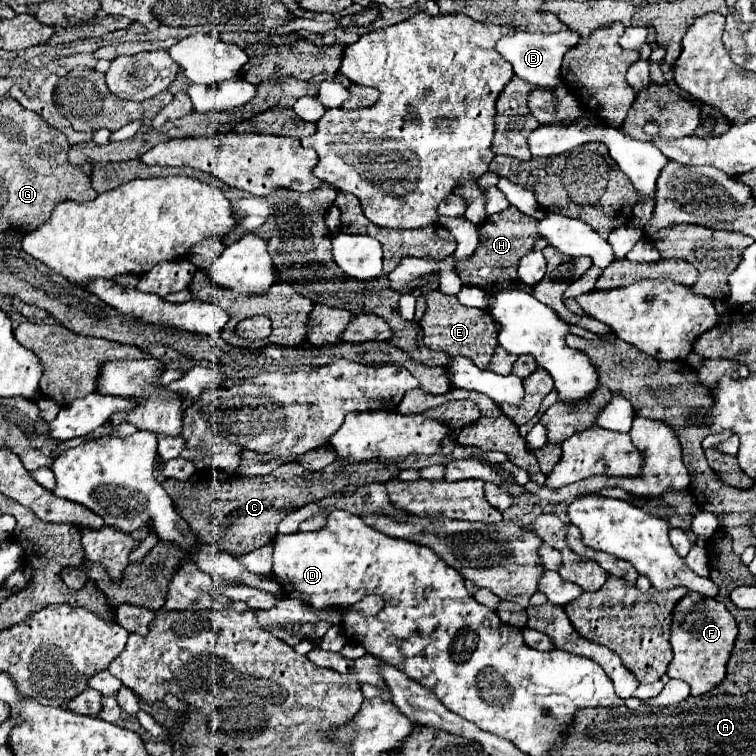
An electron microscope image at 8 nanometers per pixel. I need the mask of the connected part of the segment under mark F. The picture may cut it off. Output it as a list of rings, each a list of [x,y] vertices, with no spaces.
[[[701,594],[685,596],[673,610],[671,646],[673,662],[669,666],[669,678],[683,680],[691,686],[691,696],[703,696],[717,688],[727,672],[727,662],[737,638],[737,622],[723,602],[705,598]]]

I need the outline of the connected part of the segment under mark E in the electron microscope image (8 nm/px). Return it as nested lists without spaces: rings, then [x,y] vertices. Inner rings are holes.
[[[431,290],[425,294],[427,310],[419,326],[423,330],[423,342],[431,350],[441,350],[449,356],[461,354],[467,356],[475,366],[487,368],[491,354],[497,346],[497,328],[491,316],[479,308],[467,308],[457,302],[457,296],[443,294],[441,290]]]

